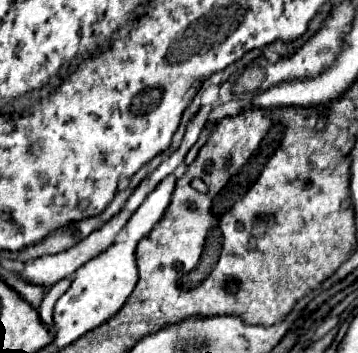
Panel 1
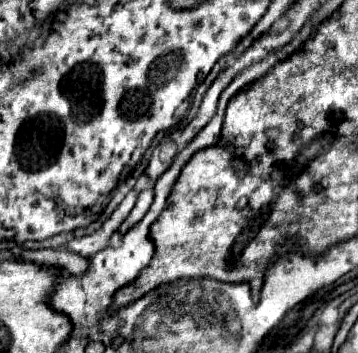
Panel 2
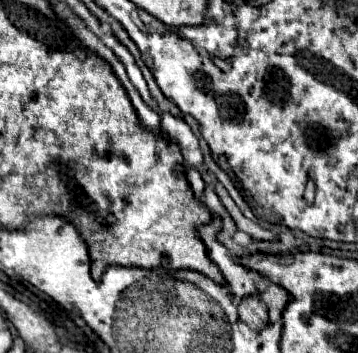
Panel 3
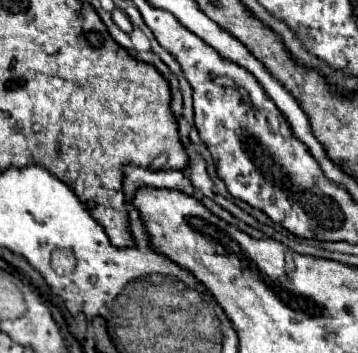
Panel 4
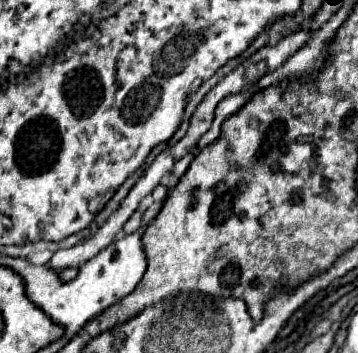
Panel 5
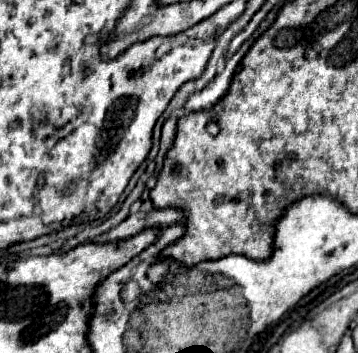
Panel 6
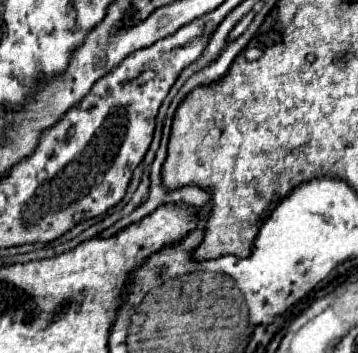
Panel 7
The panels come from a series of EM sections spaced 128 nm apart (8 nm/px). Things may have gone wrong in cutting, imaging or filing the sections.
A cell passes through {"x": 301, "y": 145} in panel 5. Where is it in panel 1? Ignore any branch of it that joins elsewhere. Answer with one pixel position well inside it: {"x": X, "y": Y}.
{"x": 277, "y": 178}

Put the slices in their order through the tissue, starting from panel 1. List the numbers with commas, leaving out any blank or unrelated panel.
1, 5, 2, 3, 6, 7, 4

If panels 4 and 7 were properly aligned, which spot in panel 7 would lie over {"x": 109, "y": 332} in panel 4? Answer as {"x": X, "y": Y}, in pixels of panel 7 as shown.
{"x": 248, "y": 332}

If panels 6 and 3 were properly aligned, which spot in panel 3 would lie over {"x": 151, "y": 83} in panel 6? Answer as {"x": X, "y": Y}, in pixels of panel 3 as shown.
{"x": 206, "y": 83}

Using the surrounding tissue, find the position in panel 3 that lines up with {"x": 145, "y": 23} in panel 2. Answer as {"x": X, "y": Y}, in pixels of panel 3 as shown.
{"x": 212, "y": 23}

